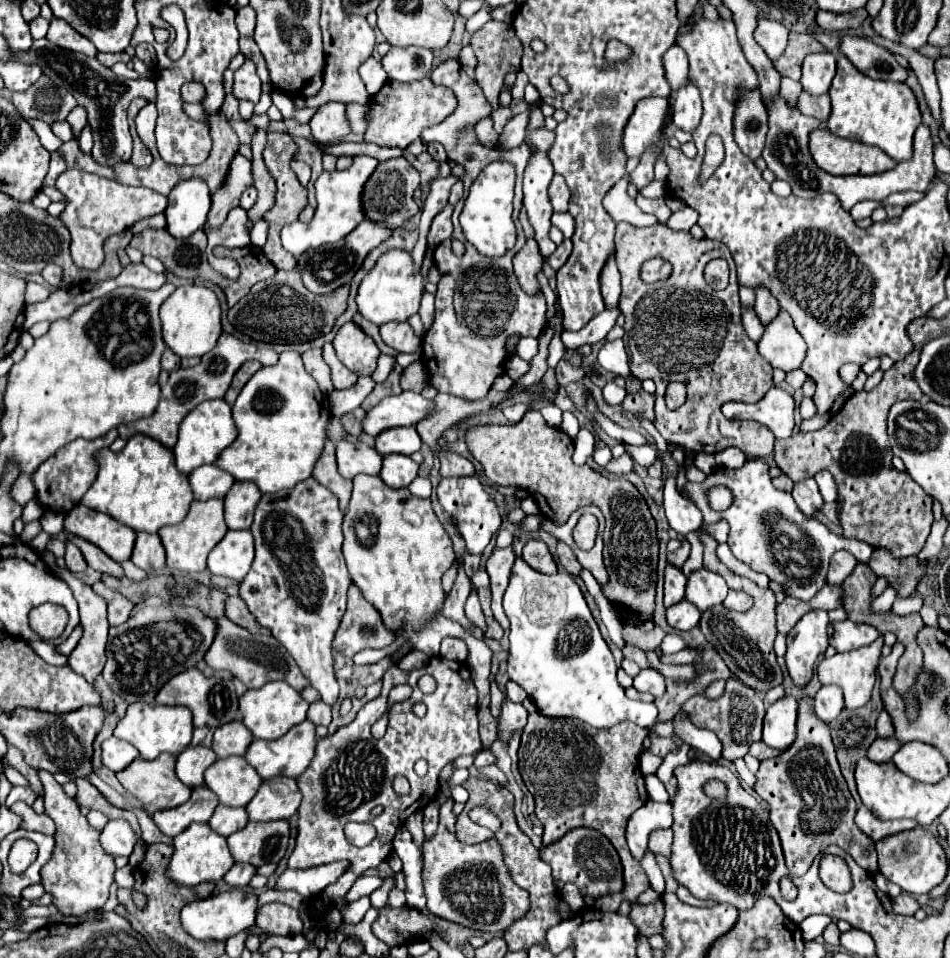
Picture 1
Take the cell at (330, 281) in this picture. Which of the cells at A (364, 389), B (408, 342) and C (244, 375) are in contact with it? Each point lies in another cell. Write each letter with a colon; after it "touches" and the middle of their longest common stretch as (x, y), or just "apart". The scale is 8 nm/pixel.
A: apart
B: apart
C: apart

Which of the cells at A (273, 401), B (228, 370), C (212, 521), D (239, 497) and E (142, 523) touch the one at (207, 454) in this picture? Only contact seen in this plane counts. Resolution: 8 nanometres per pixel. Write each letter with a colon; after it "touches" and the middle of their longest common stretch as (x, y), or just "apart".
A: touches (234, 439)
B: touches (189, 412)
C: apart
D: apart
E: touches (176, 465)

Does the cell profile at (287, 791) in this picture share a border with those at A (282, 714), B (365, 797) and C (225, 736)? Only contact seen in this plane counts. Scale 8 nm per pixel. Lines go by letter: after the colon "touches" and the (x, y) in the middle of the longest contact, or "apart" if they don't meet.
A: apart
B: touches (301, 793)
C: apart

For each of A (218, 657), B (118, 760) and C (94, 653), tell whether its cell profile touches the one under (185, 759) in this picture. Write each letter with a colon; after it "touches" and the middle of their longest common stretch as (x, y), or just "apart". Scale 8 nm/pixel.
A: apart
B: apart
C: apart

